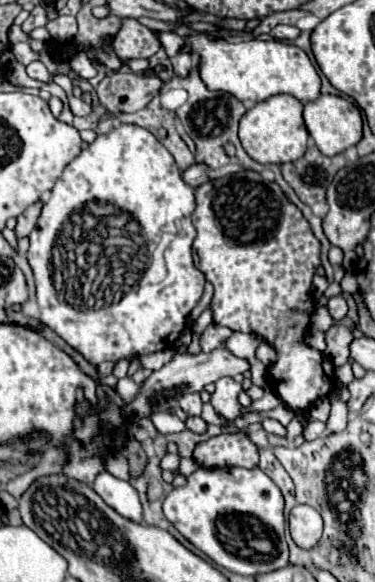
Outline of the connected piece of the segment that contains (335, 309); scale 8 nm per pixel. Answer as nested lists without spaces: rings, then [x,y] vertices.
[[[330,297],[328,303],[326,303],[326,309],[328,309],[328,313],[332,315],[334,321],[346,317],[346,313],[348,313],[348,305],[346,305],[346,301],[342,297]]]

